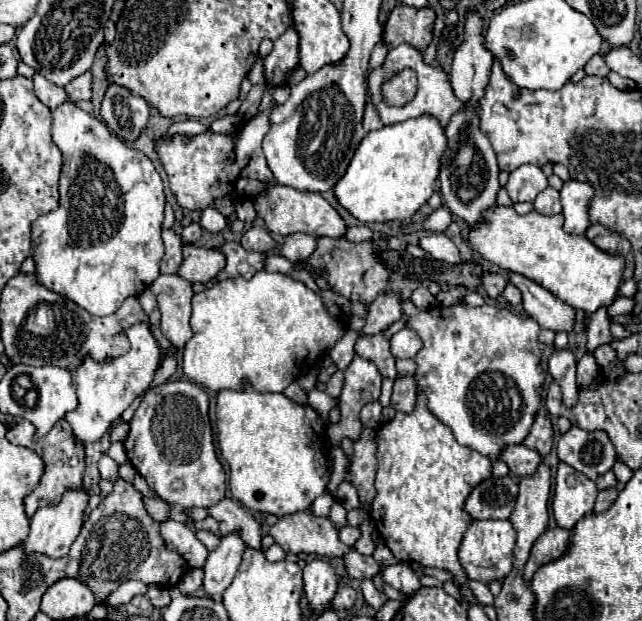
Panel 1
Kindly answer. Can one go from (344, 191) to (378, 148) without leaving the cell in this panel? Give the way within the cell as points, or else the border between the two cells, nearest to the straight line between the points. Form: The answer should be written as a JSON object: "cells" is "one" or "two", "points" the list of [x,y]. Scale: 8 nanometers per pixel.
{"cells":"one","points":[[368,171]]}

